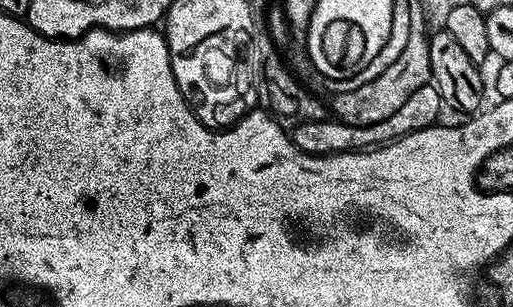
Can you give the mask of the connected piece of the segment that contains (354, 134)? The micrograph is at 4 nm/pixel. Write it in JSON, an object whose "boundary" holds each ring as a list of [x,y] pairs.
{"boundary":[[[433,85],[417,89],[405,101],[401,109],[397,109],[392,116],[379,124],[368,127],[351,127],[338,121],[324,121],[321,123],[301,123],[290,132],[291,139],[299,148],[310,155],[339,155],[343,151],[361,151],[376,145],[389,143],[393,139],[400,139],[410,131],[420,131],[426,127],[436,126],[440,122],[439,114],[445,111],[445,104],[441,93]]]}

